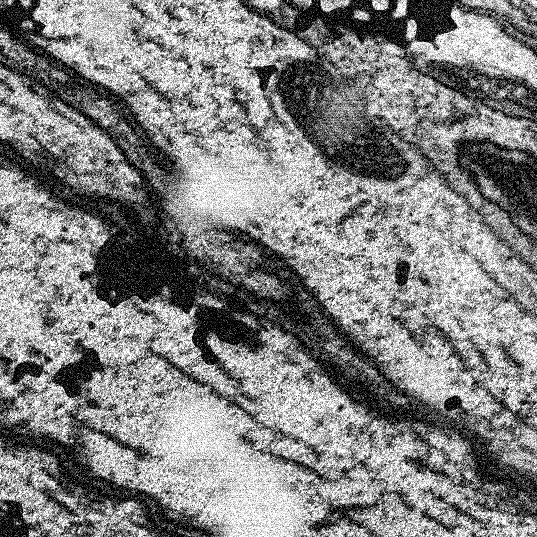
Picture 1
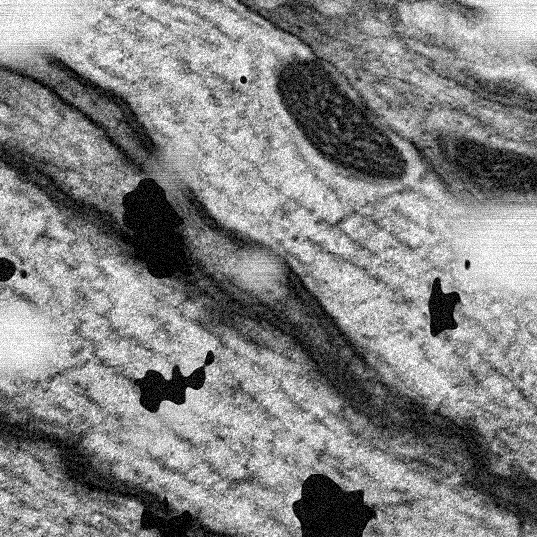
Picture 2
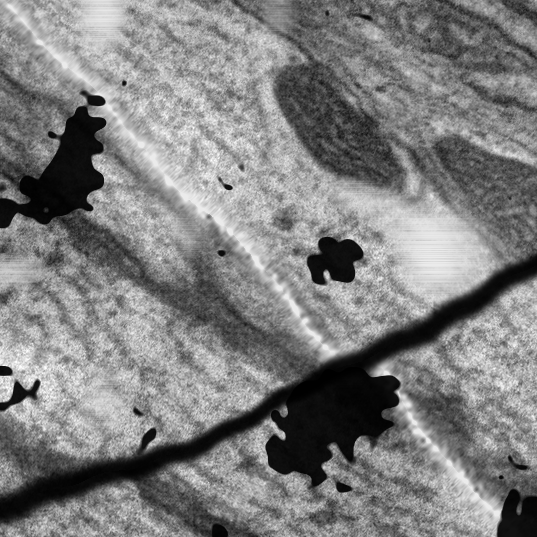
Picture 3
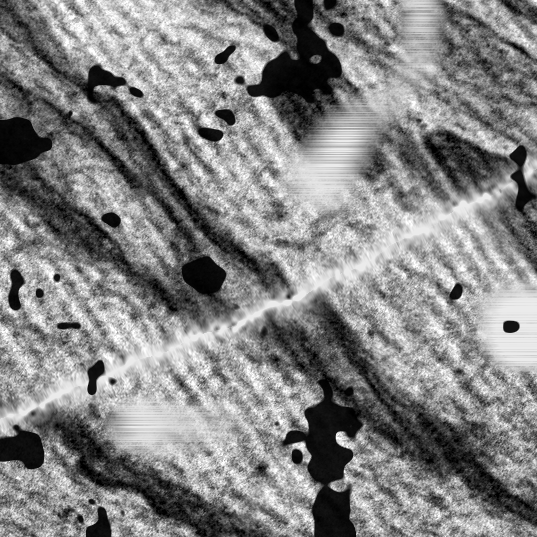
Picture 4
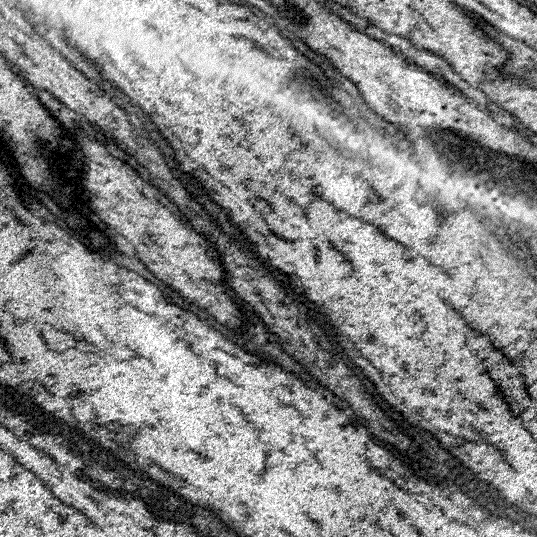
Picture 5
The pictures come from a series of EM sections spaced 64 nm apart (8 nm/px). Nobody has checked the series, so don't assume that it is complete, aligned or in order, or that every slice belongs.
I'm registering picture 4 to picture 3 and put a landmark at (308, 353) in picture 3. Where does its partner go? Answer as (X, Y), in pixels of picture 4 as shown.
(298, 319)

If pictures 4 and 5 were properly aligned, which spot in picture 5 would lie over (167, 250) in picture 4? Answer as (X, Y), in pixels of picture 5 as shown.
(182, 249)

